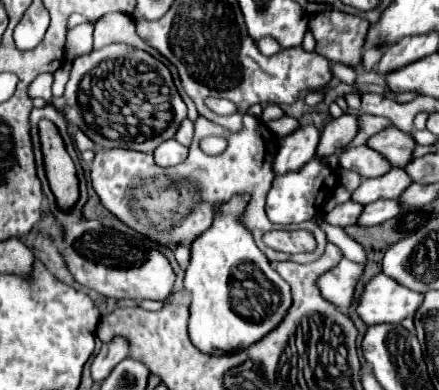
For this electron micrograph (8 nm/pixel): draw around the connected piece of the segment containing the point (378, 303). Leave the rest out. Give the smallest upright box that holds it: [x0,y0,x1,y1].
[355,274,423,326]

